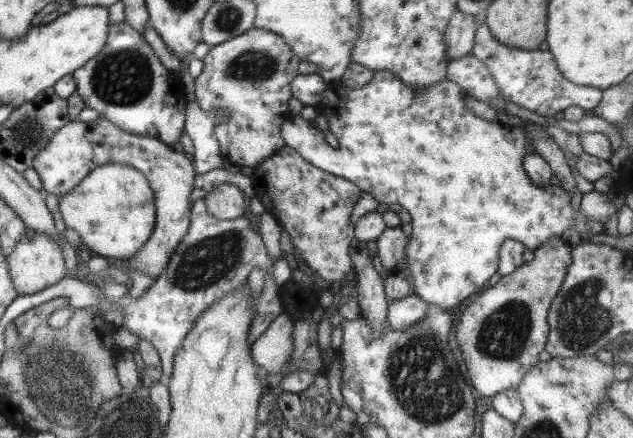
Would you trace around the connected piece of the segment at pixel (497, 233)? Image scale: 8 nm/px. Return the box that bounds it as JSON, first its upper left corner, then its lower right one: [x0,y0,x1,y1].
[279,71,603,311]

